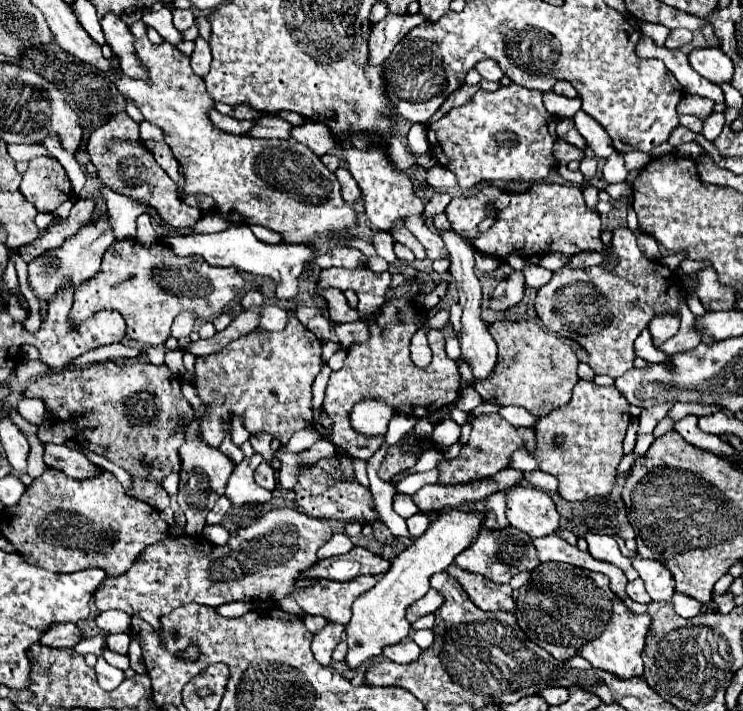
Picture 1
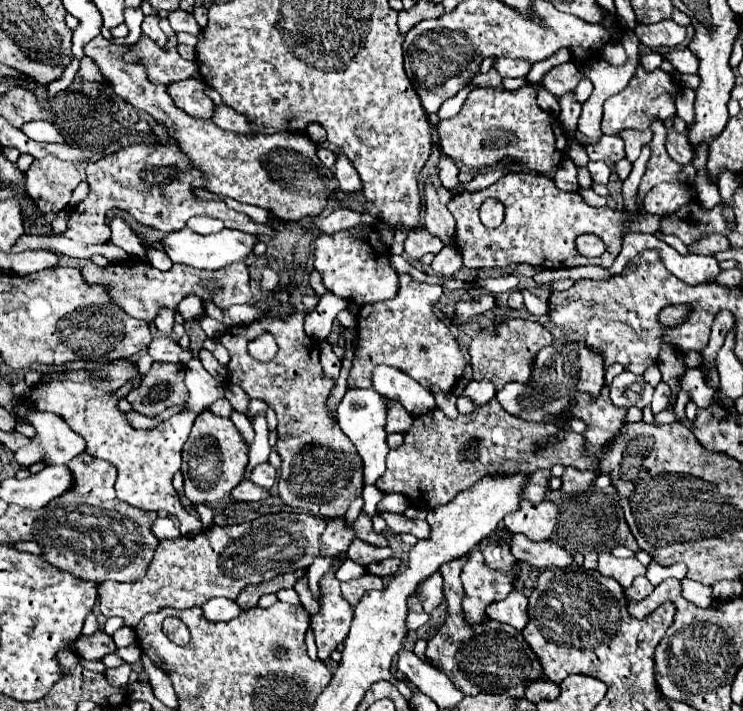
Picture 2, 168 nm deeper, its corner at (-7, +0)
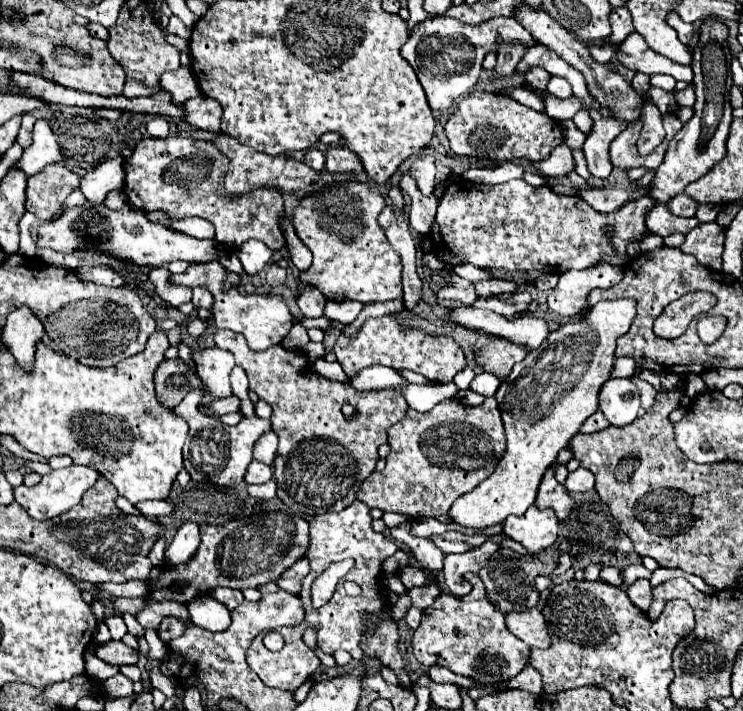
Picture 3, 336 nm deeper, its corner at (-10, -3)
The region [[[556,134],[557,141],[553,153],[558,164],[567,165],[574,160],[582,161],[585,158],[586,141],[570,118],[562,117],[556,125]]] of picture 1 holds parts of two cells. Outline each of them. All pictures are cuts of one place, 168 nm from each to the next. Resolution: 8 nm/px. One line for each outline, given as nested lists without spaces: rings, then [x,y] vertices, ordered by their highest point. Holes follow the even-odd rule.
[[[562,117],[562,119],[556,125],[557,139],[562,139],[567,144],[576,146],[576,148],[584,151],[587,147],[586,141],[578,132],[573,121],[568,117]]]
[[[557,139],[555,142],[553,153],[557,163],[563,165],[567,165],[574,160],[582,161],[585,158],[584,151],[576,148],[576,146],[567,144],[562,139]]]

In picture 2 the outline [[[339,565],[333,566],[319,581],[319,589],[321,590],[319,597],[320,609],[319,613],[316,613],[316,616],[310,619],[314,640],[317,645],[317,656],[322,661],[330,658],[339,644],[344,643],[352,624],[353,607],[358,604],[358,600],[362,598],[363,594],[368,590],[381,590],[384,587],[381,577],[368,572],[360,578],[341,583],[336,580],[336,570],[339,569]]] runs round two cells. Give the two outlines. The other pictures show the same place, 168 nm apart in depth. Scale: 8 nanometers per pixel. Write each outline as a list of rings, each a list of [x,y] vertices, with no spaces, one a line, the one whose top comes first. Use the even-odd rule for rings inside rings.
[[[339,565],[333,566],[319,581],[320,609],[310,619],[317,656],[322,661],[330,658],[339,644],[344,643],[352,624],[353,607],[344,600],[340,581],[336,580]]]
[[[368,572],[360,578],[351,579],[342,583],[340,582],[340,589],[343,598],[352,607],[358,604],[358,600],[361,599],[363,594],[365,594],[365,592],[368,592],[368,590],[381,590],[383,589],[383,587],[384,585],[381,577]]]

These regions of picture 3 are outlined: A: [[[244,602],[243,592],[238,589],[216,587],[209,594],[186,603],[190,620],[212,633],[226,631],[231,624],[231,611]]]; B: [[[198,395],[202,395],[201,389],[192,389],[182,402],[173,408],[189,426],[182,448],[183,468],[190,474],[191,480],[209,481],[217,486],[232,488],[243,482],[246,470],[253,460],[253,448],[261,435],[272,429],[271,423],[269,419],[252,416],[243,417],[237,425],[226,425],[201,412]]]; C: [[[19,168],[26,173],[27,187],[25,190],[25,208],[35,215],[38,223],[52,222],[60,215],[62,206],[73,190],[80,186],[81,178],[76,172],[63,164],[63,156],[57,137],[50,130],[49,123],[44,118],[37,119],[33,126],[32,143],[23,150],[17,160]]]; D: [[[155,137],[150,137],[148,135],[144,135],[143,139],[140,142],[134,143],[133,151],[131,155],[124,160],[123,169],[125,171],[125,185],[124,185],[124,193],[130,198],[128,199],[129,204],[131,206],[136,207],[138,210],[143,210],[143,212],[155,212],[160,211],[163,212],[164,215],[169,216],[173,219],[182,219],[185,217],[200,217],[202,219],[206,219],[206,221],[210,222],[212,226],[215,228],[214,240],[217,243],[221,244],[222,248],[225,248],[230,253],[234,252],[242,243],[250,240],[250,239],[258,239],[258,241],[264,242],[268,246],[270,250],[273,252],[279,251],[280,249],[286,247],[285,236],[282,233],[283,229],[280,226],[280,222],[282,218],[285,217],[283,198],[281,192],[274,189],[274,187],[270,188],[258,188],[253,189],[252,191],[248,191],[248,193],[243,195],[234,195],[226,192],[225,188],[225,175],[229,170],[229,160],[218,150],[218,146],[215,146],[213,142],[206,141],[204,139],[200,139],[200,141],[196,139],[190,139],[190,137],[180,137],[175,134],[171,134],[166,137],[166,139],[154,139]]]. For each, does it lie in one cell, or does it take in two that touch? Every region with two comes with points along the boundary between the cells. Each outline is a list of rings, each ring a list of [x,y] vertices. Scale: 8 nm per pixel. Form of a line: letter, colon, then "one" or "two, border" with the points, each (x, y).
A: two, border (208, 595), (221, 602), (230, 612)
B: one
C: two, border (62, 164), (57, 162), (47, 164), (34, 174), (27, 176)
D: one

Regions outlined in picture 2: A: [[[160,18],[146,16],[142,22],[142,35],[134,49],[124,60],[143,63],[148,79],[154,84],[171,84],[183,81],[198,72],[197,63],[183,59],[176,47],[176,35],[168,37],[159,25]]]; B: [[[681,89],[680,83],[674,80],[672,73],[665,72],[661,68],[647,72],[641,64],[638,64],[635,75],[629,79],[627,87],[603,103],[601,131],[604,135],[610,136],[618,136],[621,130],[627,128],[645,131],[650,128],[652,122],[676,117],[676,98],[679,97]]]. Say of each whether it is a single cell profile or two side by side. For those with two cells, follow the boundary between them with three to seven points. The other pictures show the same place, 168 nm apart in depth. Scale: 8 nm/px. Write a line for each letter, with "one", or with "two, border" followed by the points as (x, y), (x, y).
A: two, border (141, 35), (150, 38), (162, 48), (166, 47), (168, 37)
B: one

